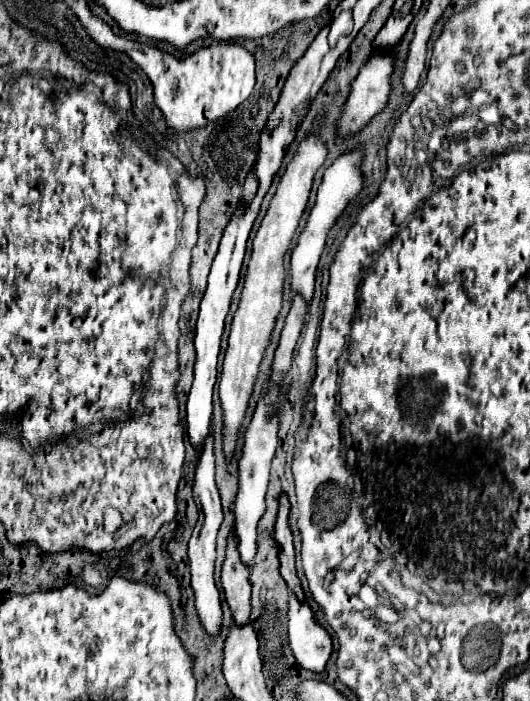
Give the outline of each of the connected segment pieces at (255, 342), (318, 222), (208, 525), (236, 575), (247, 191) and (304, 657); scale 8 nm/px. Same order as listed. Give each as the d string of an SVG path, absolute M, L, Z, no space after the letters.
M309 134L307 140L303 140L297 148L295 158L287 166L277 192L271 200L271 206L257 230L257 236L253 240L253 254L249 260L249 268L245 274L245 286L241 292L241 302L239 308L233 316L231 324L231 334L229 334L229 348L225 354L225 364L223 364L223 374L221 374L221 384L219 384L219 394L221 394L221 404L225 410L225 430L223 430L223 444L227 456L233 454L237 432L241 428L253 384L257 380L259 372L259 362L263 358L263 350L269 344L271 330L275 326L277 314L281 310L281 294L283 294L283 280L285 280L285 268L283 268L283 256L289 250L291 236L297 230L299 218L307 206L313 176L319 170L319 166L327 158L327 148L319 140L319 136Z
M353 150L347 156L339 156L327 170L323 176L323 182L317 190L317 202L307 218L307 224L303 228L303 232L299 234L297 246L291 252L291 262L289 262L289 274L291 274L291 294L293 296L303 296L303 300L309 304L313 298L313 284L315 284L315 270L317 270L317 262L319 256L325 248L325 240L327 240L327 232L331 230L331 226L335 224L335 218L345 210L347 202L353 200L363 188L363 174L361 174L361 152Z
M209 430L207 440L203 444L203 452L199 454L197 468L195 468L195 486L193 486L193 498L199 506L199 520L193 530L193 536L189 540L189 566L191 566L191 586L195 590L195 606L201 618L201 624L205 626L207 634L217 636L221 628L221 602L219 602L219 590L213 580L213 564L215 564L215 542L217 532L223 522L223 506L219 498L219 490L215 484L215 454L213 454L213 430Z
M231 530L227 538L227 552L221 570L221 582L227 596L227 602L233 612L233 620L237 624L245 624L251 612L251 584L249 584L249 568L239 560L239 552L235 548L235 530Z
M249 174L247 180L245 180L245 186L243 186L243 204L247 204L249 200L253 200L255 192L257 192L257 180L255 180L255 176Z
M295 594L289 596L287 632L295 660L307 670L323 672L333 648L331 636L315 622L311 608L297 600Z

